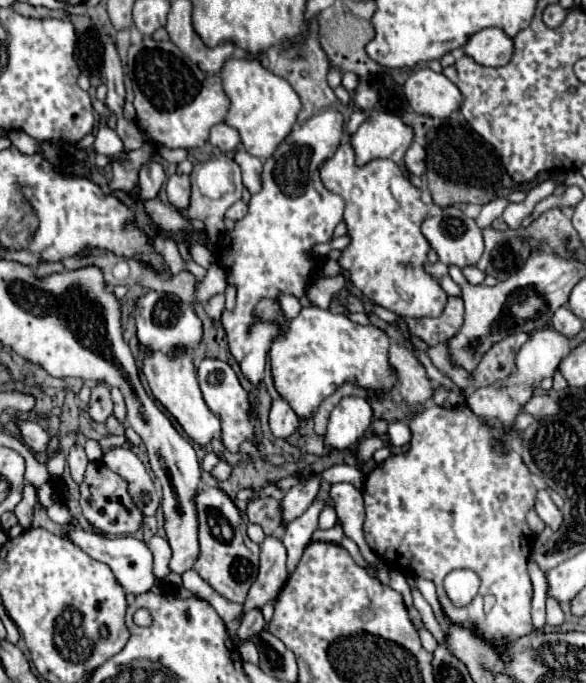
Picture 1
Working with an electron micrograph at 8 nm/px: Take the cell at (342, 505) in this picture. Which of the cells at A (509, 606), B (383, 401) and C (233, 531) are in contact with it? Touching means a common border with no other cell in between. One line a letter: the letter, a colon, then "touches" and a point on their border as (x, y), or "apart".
A: touches (362, 528)
B: apart
C: apart

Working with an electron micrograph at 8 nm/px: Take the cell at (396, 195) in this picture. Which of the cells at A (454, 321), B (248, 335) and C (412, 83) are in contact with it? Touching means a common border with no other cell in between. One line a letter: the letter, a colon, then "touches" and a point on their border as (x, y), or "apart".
A: touches (429, 316)
B: touches (326, 186)
C: apart

